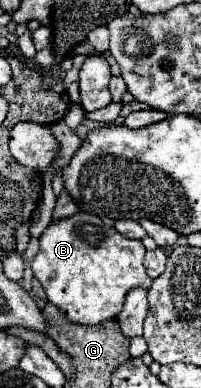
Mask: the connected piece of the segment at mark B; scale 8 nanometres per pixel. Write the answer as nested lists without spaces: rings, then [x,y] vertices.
[[[82,211],[50,223],[40,235],[40,251],[32,261],[34,277],[42,283],[48,301],[78,325],[98,325],[116,317],[130,289],[148,289],[152,283],[142,265],[146,255],[142,241],[126,239],[116,229],[100,225],[96,215]]]

